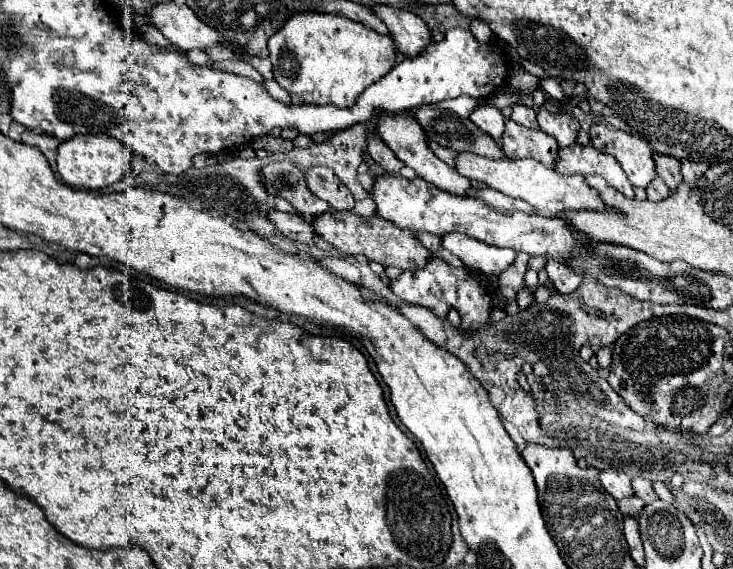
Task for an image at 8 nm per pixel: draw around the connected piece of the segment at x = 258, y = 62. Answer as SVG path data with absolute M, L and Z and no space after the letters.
M254 56L251 65L265 78L273 80L273 66L269 58L259 58Z

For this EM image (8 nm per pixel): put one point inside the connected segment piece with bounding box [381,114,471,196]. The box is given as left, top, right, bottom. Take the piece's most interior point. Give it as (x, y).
(401, 134)

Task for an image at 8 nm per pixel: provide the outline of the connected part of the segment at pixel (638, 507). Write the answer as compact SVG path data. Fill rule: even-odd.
M625 498L625 500L619 502L619 510L625 516L633 516L633 518L637 518L641 514L643 506L645 506L645 502L641 498Z

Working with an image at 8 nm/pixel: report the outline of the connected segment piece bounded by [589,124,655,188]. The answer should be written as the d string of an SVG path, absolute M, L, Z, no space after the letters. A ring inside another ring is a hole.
M593 124L589 136L591 136L591 144L597 150L613 154L619 160L621 168L625 170L633 186L647 188L647 184L655 178L651 146L643 138L601 124Z

